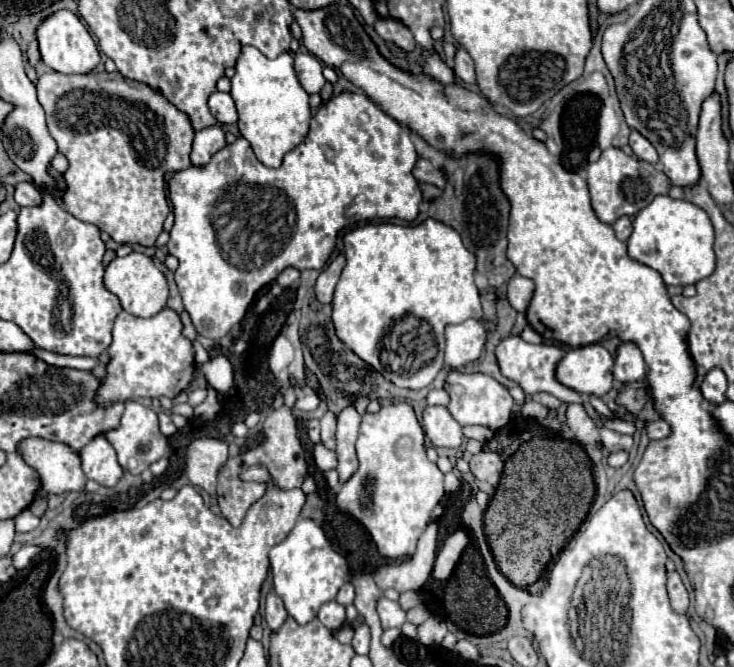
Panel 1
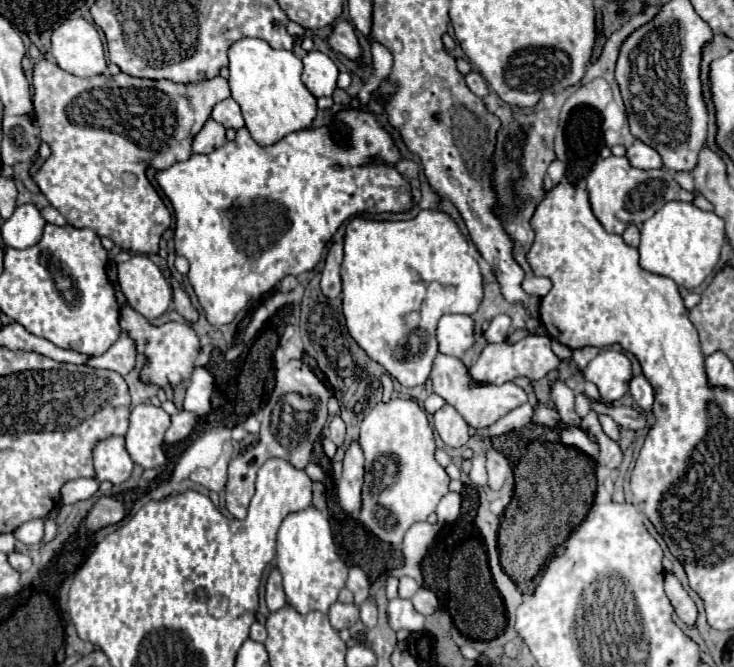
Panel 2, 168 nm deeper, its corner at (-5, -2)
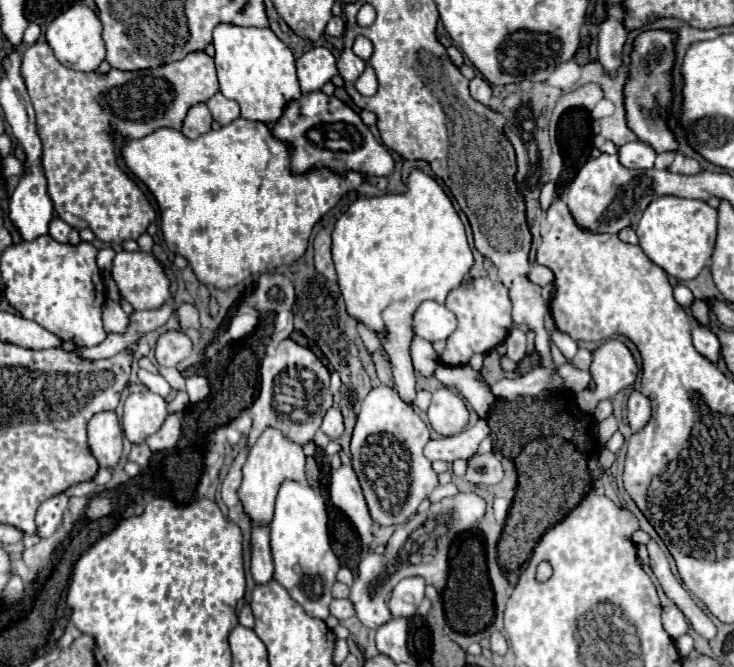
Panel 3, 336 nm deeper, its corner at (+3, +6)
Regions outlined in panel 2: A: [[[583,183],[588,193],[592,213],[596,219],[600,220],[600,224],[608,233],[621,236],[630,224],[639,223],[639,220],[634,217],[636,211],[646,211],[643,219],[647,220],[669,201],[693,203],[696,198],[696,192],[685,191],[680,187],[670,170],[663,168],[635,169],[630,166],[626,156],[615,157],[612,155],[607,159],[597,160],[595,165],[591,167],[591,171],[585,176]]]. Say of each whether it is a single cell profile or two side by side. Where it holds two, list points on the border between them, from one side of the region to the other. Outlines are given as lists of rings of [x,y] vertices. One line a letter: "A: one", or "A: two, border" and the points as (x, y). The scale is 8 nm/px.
A: one

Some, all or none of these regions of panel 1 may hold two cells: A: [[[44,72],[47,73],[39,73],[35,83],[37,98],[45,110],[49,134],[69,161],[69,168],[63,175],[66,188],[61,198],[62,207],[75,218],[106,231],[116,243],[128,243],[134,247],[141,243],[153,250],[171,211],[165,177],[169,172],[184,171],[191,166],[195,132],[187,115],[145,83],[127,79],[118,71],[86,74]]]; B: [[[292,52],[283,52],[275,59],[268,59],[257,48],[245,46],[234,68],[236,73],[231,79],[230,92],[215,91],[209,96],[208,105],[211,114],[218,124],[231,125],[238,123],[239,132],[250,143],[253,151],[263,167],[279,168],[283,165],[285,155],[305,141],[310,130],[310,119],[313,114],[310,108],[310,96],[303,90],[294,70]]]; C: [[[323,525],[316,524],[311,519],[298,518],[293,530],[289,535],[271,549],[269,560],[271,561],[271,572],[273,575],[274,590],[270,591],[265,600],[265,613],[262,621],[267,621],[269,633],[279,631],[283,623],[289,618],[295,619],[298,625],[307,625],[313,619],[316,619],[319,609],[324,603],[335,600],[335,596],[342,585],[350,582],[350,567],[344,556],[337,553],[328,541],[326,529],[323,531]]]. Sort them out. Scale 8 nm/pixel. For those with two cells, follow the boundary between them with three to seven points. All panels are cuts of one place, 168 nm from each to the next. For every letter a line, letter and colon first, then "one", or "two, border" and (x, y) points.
A: one
B: two, border (230, 92), (235, 107), (238, 122)
C: two, border (274, 590), (282, 600), (284, 609), (289, 615)

